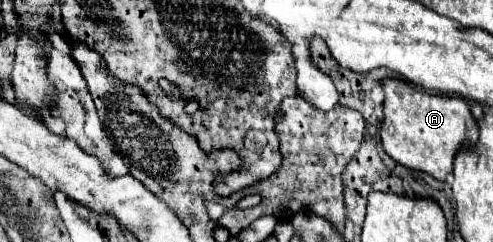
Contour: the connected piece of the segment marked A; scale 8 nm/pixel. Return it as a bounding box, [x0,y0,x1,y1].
[381,79,477,181]

